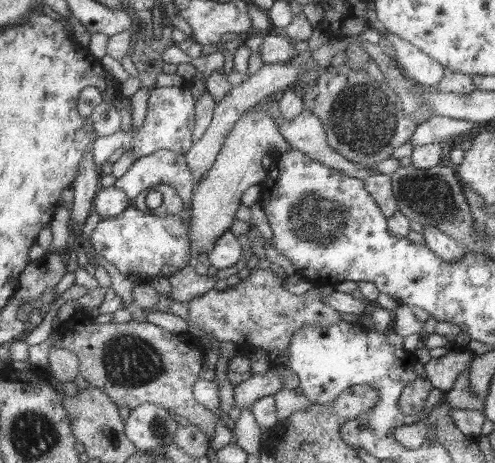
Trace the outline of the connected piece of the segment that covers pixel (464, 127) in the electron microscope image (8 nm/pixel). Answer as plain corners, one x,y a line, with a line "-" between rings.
431,115
428,120
418,124
410,135
410,144
415,147
431,143
450,142
457,136
472,134
472,127
478,125
470,120
456,120
446,116

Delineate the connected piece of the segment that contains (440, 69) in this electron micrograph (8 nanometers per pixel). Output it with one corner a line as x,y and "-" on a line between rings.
390,33
388,36
380,35
384,40
390,41
395,50
395,60
402,68
403,73
416,86
436,87
447,69
437,60
430,58
425,52
413,44
402,40
399,36

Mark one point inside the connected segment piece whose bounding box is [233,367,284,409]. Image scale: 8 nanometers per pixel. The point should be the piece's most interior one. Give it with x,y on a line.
247,392

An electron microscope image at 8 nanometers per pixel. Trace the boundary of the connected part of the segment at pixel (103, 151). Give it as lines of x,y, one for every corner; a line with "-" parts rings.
191,85
154,87
150,90
147,100
147,113
143,125
138,131
118,131
113,135
97,137
93,140
91,151
96,166
106,165
106,159
110,160
116,152
118,156
122,152
134,150
135,158
142,158
153,152
166,149
183,155
192,147
192,130
194,130
194,104
192,104

